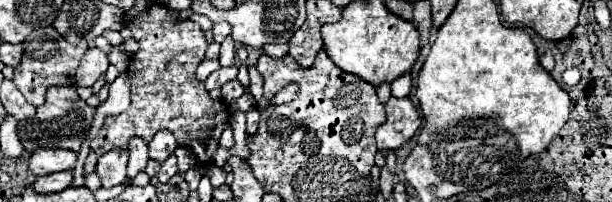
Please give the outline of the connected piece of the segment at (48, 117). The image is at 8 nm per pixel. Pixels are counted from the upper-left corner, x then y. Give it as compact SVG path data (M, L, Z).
M75 85L51 87L47 91L47 101L37 109L37 115L33 119L19 123L19 137L27 151L35 151L39 147L59 147L79 153L87 137L87 131L91 129L93 117L95 117L95 109L77 97Z

